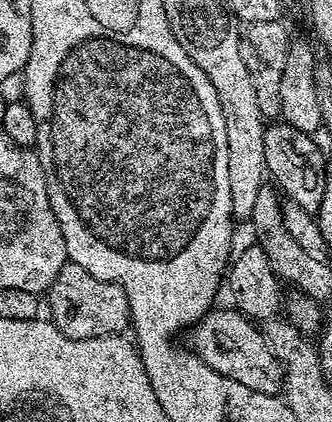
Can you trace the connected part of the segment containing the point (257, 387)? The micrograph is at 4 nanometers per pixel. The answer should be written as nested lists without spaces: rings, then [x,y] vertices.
[[[210,309],[192,328],[192,350],[215,373],[231,381],[239,381],[239,385],[247,385],[247,389],[252,391],[280,396],[283,391],[283,368],[265,339],[264,330],[236,309],[217,310]]]

